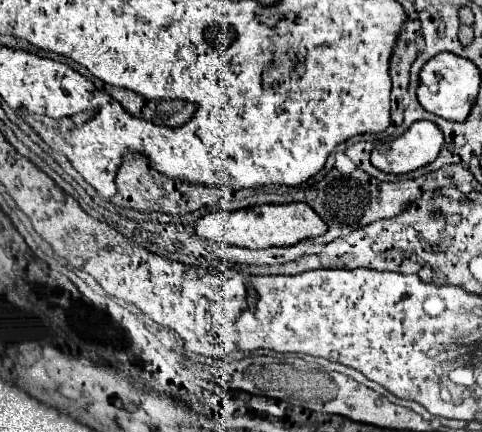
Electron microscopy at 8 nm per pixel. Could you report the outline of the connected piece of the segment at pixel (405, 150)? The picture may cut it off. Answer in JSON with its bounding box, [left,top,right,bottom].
[370,122,442,174]

